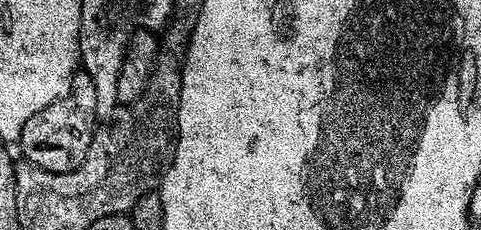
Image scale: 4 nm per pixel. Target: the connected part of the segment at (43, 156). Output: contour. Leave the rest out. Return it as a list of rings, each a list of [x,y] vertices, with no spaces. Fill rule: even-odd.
[[[76,72],[69,79],[69,89],[66,94],[57,99],[56,102],[49,102],[43,105],[40,110],[35,111],[33,116],[25,120],[25,124],[19,131],[18,149],[23,149],[22,157],[33,166],[40,166],[54,174],[64,174],[74,170],[87,159],[87,149],[95,137],[97,129],[97,115],[95,105],[97,104],[97,92],[93,88],[93,80],[85,72]]]

